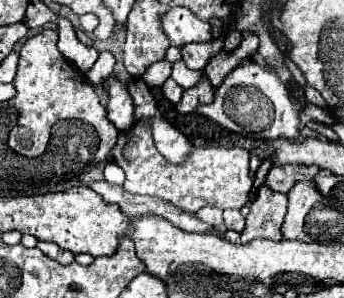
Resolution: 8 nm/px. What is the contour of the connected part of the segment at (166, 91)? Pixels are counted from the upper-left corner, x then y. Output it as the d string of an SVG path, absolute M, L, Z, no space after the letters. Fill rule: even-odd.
M169 77L165 83L163 83L163 95L171 101L171 103L179 103L179 99L181 99L181 93L183 93L183 89Z

